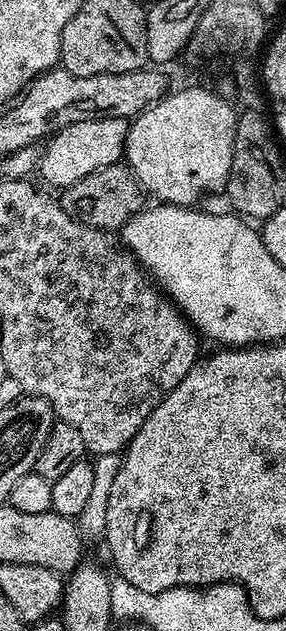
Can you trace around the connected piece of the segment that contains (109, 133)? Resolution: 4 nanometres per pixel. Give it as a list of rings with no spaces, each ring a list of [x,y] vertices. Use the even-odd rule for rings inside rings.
[[[93,117],[89,121],[71,123],[56,130],[48,138],[49,146],[41,157],[42,179],[49,185],[68,187],[83,179],[83,175],[99,171],[99,167],[118,164],[125,155],[129,126],[130,122],[123,117]]]

